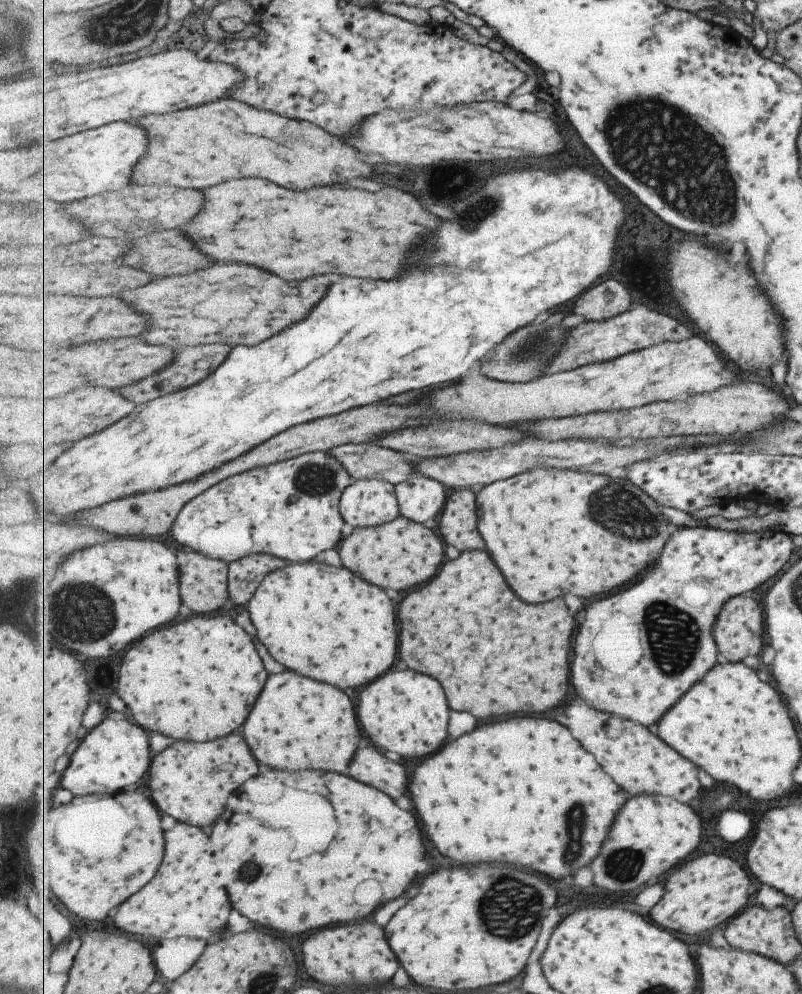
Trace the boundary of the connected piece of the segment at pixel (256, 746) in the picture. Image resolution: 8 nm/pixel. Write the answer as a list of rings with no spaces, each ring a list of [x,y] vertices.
[[[289,670],[269,676],[269,684],[261,692],[261,700],[257,700],[243,732],[263,764],[291,772],[309,768],[347,772],[361,744],[361,728],[349,694]]]

